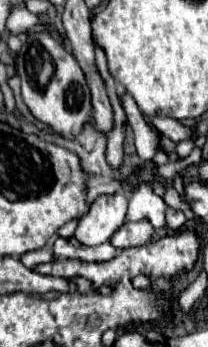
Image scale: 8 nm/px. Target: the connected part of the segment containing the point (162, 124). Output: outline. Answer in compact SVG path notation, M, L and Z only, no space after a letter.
M152 117L152 119L150 119L150 125L152 125L160 135L172 139L174 143L192 137L192 131L190 131L188 125L176 121L176 119L170 119L170 117Z

